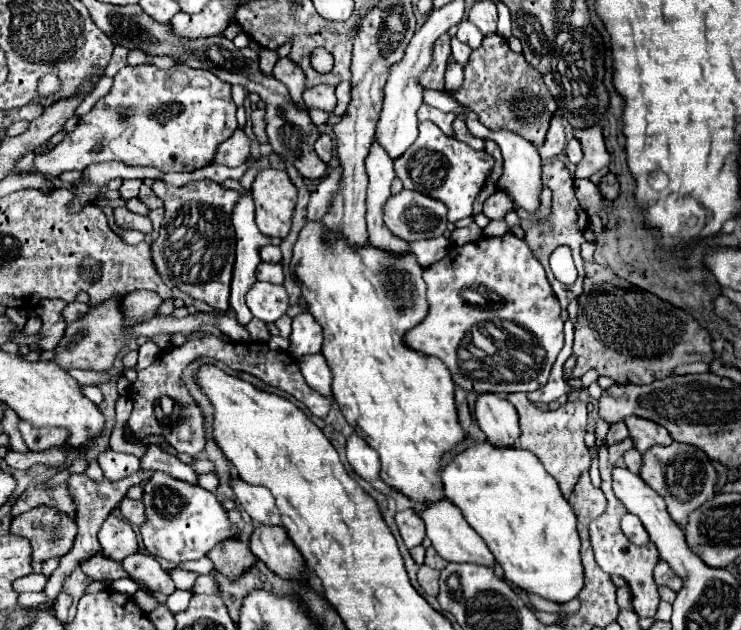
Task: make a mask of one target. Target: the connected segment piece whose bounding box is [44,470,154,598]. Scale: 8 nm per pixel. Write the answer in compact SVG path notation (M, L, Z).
M140 470L140 472L136 472L136 474L132 474L132 476L128 476L128 478L122 478L122 480L116 480L116 482L112 482L112 480L108 480L108 478L104 478L104 480L100 480L100 482L96 482L96 480L90 480L86 474L72 474L70 478L68 478L68 486L70 486L70 494L72 494L72 500L74 500L74 504L76 504L76 524L78 524L78 536L76 536L76 540L74 540L74 546L68 550L68 554L66 556L62 556L62 560L60 560L60 566L54 570L54 574L50 576L50 580L48 580L48 586L46 586L46 594L50 596L50 598L56 598L58 594L60 594L60 588L62 588L62 580L82 562L82 560L86 560L86 558L90 558L90 556L94 556L96 552L100 552L100 542L98 542L98 530L100 530L100 526L102 526L102 522L106 520L106 516L116 508L116 504L126 496L126 490L130 488L130 486L138 486L138 484L144 484L148 478L152 478L152 474L154 472L144 472L144 470Z

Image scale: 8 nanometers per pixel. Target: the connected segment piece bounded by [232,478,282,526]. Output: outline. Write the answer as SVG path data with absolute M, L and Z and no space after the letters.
M232 478L232 488L236 500L250 514L250 518L260 526L282 526L282 516L274 504L268 488L250 486L240 478Z

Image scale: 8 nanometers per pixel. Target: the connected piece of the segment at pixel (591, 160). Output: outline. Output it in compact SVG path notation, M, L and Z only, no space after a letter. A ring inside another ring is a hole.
M594 124L592 128L580 128L580 130L574 128L574 138L580 142L584 152L582 162L576 166L574 178L590 178L594 172L608 166L610 154L606 152L600 124Z

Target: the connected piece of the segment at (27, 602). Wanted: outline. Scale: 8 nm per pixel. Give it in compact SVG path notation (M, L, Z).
M38 592L38 594L20 594L20 598L18 598L18 602L22 604L22 606L40 606L40 604L46 604L46 600L48 600L48 596L44 594L44 592Z

